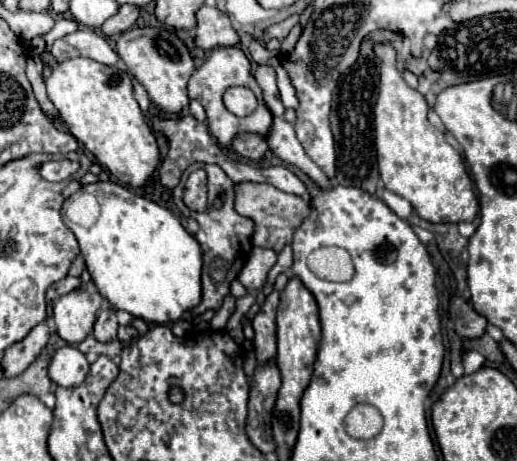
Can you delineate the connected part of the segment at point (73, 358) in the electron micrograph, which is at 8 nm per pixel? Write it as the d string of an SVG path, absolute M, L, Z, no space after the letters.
M62 346L52 356L48 374L50 374L50 380L56 382L58 386L78 386L84 382L88 368L90 364L78 348Z

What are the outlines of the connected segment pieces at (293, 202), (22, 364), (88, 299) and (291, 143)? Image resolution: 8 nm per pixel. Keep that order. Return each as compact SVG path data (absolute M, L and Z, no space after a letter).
M242 182L242 184L236 184L236 212L242 216L248 216L248 218L254 218L256 230L252 234L252 242L256 246L280 252L286 244L292 242L294 230L308 216L310 202L306 202L304 198L300 198L296 194L286 194L286 192L282 192L270 184Z
M40 322L38 326L34 326L30 330L30 334L24 340L12 344L4 352L4 358L2 358L4 376L6 378L20 376L32 364L32 360L36 360L36 356L40 354L40 350L48 344L48 338L50 338L48 324L46 322Z
M76 288L68 296L60 296L54 302L54 322L58 334L70 344L80 344L94 326L98 306L100 302L96 302L94 294L88 290Z
M274 118L272 122L272 130L268 134L268 148L274 156L278 156L280 160L284 160L286 164L294 164L298 166L304 174L308 174L321 189L330 188L330 180L328 176L308 158L308 154L304 152L302 144L296 138L294 126L290 122L286 122L284 118Z

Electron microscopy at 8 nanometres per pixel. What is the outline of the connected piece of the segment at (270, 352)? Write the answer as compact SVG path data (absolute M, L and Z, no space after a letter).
M276 290L270 292L252 322L254 332L256 332L254 346L256 346L258 364L268 364L276 358L276 306L278 306L278 300L280 300L280 294Z

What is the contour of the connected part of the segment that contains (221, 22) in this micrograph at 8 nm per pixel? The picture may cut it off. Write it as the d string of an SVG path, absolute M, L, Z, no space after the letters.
M202 6L196 14L196 20L198 20L196 46L210 50L216 46L236 46L240 42L240 36L232 28L226 12L220 12L218 8Z

